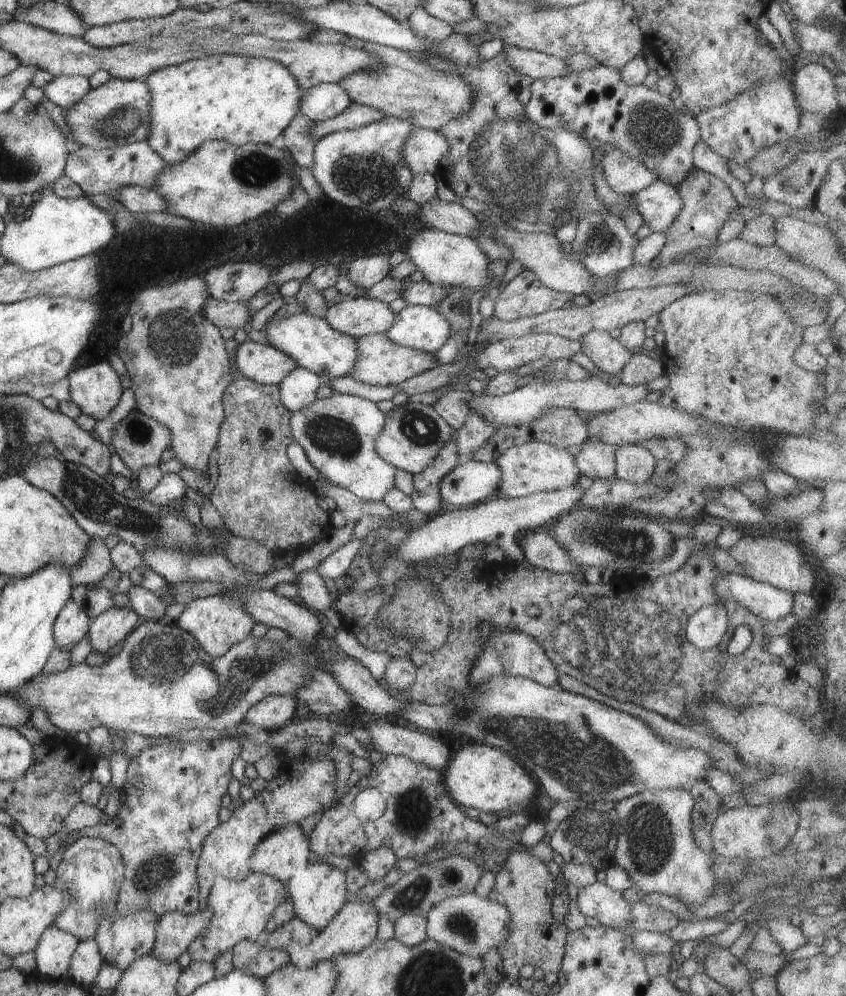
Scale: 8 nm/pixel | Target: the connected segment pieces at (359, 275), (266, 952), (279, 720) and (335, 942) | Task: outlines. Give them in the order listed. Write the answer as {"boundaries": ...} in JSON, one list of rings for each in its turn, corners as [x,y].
{"boundaries":[[[[375,255],[354,260],[348,269],[347,278],[357,287],[370,288],[389,276],[390,271],[389,256]]],[[[262,939],[254,942],[242,940],[234,946],[231,962],[234,969],[264,980],[272,975],[272,972],[287,966],[290,958],[284,950],[264,948]]],[[[268,696],[244,714],[244,722],[254,728],[275,731],[289,724],[296,717],[296,702],[293,696]]],[[[348,899],[332,922],[312,940],[309,951],[314,964],[317,965],[330,959],[334,960],[339,954],[361,952],[376,939],[378,924],[379,916],[371,902]]]]}

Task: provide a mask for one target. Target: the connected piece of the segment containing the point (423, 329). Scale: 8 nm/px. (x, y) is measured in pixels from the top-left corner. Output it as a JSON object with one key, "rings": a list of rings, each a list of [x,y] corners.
{"rings":[[[408,305],[387,331],[392,343],[423,352],[437,352],[449,339],[452,324],[444,314],[423,305]]]}

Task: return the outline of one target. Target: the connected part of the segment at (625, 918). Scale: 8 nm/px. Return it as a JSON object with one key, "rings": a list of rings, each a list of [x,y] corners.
{"rings":[[[594,882],[580,888],[577,896],[578,910],[584,917],[597,918],[600,925],[618,928],[630,922],[632,904],[626,902],[623,894],[610,890],[602,882]]]}

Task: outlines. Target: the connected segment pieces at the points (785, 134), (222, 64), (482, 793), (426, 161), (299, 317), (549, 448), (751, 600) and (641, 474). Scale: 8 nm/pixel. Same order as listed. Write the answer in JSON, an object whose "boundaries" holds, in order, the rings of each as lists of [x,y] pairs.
{"boundaries":[[[[792,70],[756,87],[749,87],[732,101],[696,116],[701,140],[726,161],[744,167],[762,150],[796,135],[801,117],[791,81]]],[[[208,55],[182,64],[160,68],[143,78],[152,92],[152,120],[147,142],[168,166],[184,162],[206,140],[226,140],[230,144],[277,144],[284,130],[300,110],[304,90],[284,64],[263,57],[241,55]]],[[[467,740],[457,747],[459,752],[443,771],[448,793],[458,804],[483,812],[499,814],[519,804],[526,808],[536,802],[540,783],[526,768],[515,762],[507,752],[491,745]]],[[[428,128],[412,130],[402,148],[402,160],[413,175],[437,175],[442,156],[448,154],[450,144],[444,134]]],[[[292,314],[285,318],[270,318],[264,330],[268,343],[281,352],[286,352],[298,364],[322,379],[348,375],[358,360],[358,338],[337,332],[325,318],[310,314]]],[[[532,441],[509,448],[495,464],[502,472],[498,490],[509,498],[568,488],[578,483],[581,474],[576,467],[576,456],[567,452],[566,449],[541,441]]],[[[738,574],[716,578],[714,592],[722,600],[734,600],[765,621],[778,621],[793,610],[794,594],[769,583],[754,581]]],[[[619,445],[616,447],[616,475],[618,479],[644,484],[655,478],[656,458],[650,450],[638,445]]]]}

